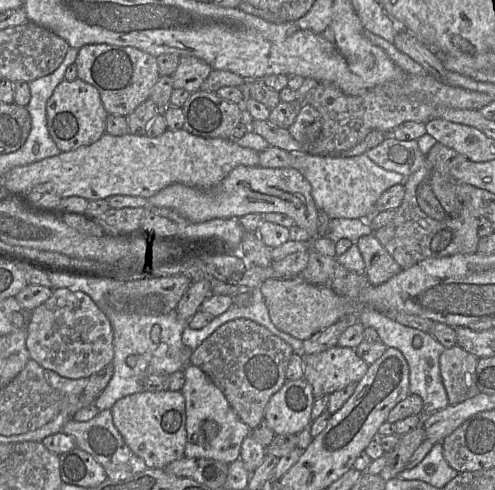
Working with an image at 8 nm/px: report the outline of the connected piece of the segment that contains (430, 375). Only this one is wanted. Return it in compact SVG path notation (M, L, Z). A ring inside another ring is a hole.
M360 306L353 320L360 321L365 328L374 328L381 342L387 347L394 347L402 352L409 366L410 393L420 396L423 400L423 412L420 417L424 418L426 414L432 414L449 405L439 368L440 355L446 348L431 333L405 326L371 307Z

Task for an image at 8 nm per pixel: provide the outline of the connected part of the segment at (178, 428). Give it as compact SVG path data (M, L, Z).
M142 391L119 399L111 408L113 423L131 451L142 458L148 469L163 468L184 457L187 441L185 398L180 391Z

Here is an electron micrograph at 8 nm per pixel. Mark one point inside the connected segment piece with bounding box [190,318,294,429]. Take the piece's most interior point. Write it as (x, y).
(247, 362)

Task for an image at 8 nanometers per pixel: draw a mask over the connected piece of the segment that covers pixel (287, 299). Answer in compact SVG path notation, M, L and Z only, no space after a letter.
M300 277L270 278L261 283L259 289L274 325L279 330L302 341L338 320L354 314L354 304L348 299L338 295L328 286L314 285Z

